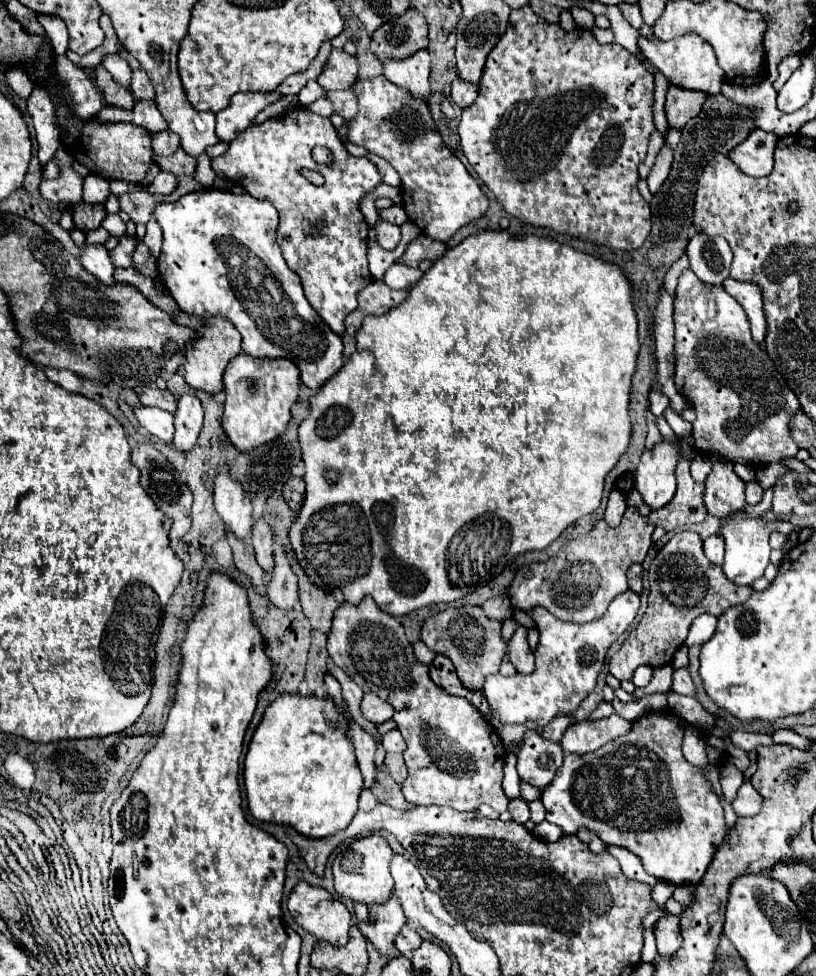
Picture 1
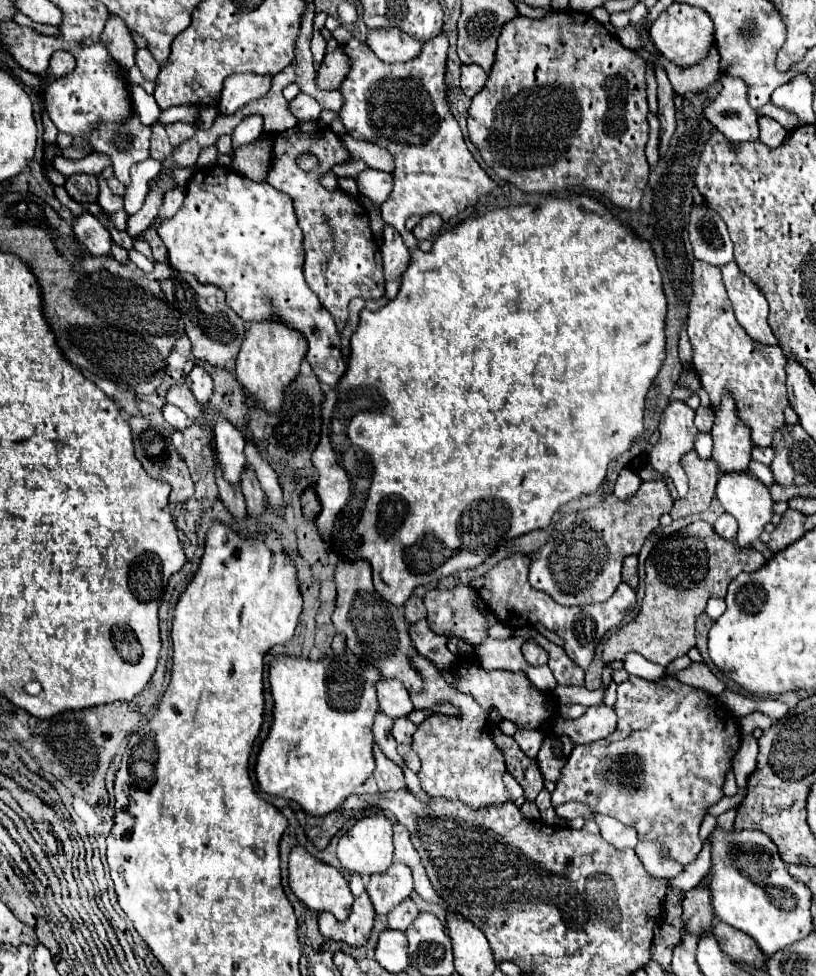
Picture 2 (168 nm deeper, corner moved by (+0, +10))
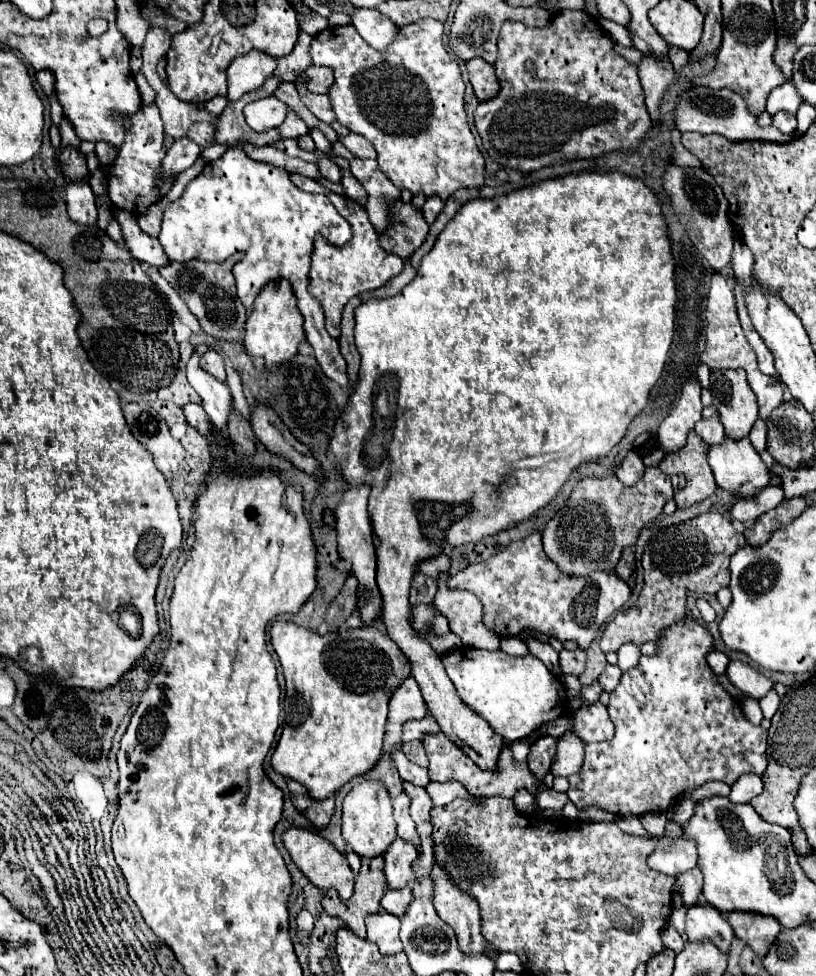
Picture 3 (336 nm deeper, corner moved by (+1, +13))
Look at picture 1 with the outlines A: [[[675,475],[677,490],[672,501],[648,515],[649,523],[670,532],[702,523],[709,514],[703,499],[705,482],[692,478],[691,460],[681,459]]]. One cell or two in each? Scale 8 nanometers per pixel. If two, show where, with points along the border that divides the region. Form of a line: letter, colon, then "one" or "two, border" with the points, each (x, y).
A: one

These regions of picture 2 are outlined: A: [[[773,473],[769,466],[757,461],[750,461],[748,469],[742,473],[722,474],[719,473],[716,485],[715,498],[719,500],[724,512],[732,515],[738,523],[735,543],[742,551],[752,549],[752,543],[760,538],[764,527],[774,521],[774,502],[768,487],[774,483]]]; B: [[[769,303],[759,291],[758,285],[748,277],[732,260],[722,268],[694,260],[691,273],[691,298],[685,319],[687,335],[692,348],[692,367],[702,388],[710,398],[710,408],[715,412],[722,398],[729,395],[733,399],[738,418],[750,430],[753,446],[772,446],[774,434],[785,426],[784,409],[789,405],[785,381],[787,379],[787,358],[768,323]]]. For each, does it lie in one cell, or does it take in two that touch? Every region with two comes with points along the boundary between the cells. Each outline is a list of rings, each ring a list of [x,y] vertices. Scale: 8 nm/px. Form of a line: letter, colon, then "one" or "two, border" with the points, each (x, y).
A: two, border (746, 470), (757, 478), (767, 488)
B: two, border (721, 268), (726, 296), (738, 324), (756, 341), (764, 345), (777, 345)

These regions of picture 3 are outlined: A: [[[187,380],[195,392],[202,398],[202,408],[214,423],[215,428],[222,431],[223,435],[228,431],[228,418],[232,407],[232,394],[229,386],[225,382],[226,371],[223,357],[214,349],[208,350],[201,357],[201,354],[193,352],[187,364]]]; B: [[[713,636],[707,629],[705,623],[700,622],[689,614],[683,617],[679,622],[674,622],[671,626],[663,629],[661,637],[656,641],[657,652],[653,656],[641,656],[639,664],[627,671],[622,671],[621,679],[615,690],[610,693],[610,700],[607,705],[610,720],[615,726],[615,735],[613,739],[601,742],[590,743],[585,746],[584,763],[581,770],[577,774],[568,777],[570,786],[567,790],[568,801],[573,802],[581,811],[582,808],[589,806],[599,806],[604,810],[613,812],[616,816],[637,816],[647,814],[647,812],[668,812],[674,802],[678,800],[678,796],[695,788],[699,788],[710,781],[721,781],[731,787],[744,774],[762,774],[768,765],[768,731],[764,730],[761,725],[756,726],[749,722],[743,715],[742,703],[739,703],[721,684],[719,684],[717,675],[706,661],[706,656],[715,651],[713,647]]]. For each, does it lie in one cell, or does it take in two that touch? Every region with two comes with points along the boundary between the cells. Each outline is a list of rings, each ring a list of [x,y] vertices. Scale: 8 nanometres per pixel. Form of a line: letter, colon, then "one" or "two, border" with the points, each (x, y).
A: two, border (201, 357), (199, 363), (212, 375), (224, 382)
B: one

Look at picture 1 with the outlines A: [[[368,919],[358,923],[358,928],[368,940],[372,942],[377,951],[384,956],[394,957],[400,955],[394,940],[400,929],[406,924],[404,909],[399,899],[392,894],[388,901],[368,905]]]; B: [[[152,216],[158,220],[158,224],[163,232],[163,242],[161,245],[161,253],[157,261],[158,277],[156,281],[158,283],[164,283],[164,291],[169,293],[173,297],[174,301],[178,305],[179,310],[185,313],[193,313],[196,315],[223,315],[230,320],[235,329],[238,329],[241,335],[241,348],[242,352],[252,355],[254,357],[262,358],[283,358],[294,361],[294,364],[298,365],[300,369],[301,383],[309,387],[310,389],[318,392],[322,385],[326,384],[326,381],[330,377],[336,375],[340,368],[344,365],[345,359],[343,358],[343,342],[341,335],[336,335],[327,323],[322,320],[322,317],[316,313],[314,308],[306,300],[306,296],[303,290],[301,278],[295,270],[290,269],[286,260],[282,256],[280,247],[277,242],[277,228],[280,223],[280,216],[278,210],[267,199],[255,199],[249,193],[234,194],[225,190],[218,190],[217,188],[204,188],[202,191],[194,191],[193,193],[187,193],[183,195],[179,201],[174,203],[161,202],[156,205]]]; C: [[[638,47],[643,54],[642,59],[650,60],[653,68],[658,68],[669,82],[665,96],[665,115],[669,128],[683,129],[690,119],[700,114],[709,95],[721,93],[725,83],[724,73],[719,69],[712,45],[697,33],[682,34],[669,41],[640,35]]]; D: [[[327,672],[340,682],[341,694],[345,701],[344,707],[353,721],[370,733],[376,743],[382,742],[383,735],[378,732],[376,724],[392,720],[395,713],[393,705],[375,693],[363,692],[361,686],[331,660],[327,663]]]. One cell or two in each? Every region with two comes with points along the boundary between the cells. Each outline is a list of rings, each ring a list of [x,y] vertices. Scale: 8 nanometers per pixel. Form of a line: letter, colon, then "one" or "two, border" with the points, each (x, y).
A: one
B: one
C: two, border (669, 84), (672, 83), (684, 88), (702, 90), (709, 94)
D: two, border (365, 692), (360, 702), (361, 712), (369, 720), (376, 723)

